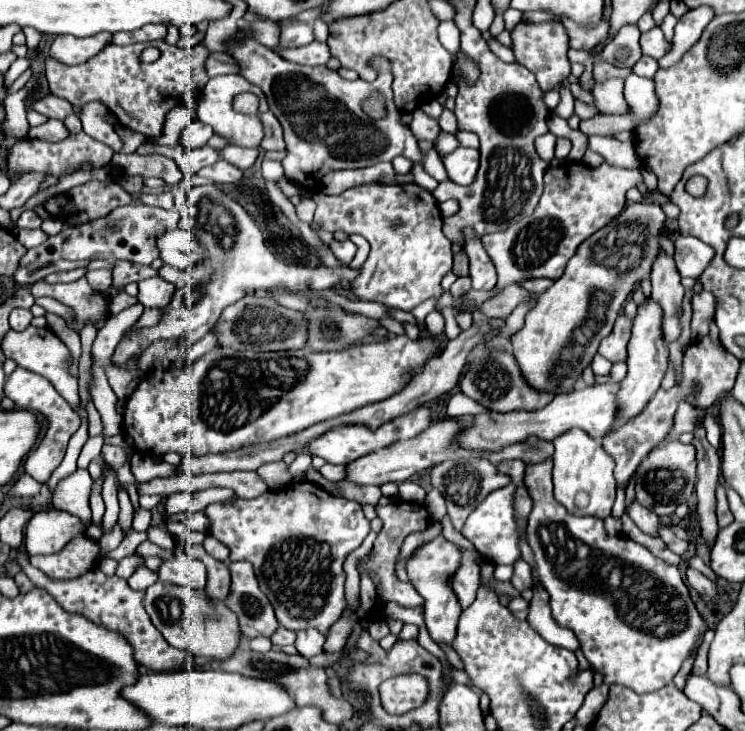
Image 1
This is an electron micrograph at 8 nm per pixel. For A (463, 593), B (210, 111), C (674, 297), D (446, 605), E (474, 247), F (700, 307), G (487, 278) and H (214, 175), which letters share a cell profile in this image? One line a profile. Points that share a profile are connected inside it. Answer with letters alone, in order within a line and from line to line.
A
B
C
D
E G
F
H

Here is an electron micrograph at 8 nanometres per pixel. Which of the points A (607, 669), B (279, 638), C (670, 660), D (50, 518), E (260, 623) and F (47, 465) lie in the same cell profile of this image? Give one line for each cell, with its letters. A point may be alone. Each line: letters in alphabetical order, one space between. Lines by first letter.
A C
B
D
E
F

